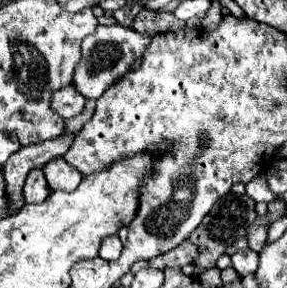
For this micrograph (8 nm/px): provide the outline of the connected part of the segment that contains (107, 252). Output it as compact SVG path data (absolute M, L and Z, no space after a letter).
M110 235L102 241L102 245L100 245L100 257L102 259L114 261L120 257L120 253L122 253L122 243L120 243L118 235Z

